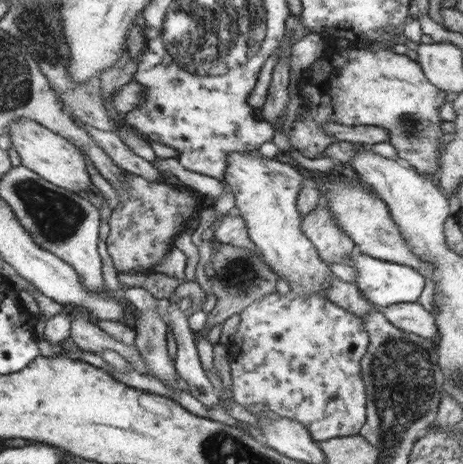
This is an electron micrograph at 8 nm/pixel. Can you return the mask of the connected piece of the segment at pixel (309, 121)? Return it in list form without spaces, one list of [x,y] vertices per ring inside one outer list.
[[[350,49],[344,51],[330,51],[324,55],[318,64],[313,63],[307,70],[301,72],[297,80],[299,97],[303,102],[304,115],[299,120],[295,119],[290,134],[290,145],[311,159],[322,157],[325,148],[328,148],[333,139],[323,125],[327,123],[339,123],[345,127],[360,125],[379,126],[389,132],[388,142],[395,147],[398,156],[405,159],[409,165],[420,174],[435,173],[440,166],[441,153],[441,115],[439,109],[445,103],[445,92],[438,89],[427,79],[425,71],[406,54],[397,54],[388,50]]]

